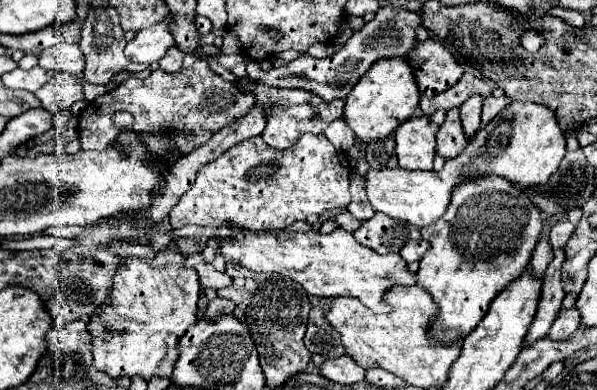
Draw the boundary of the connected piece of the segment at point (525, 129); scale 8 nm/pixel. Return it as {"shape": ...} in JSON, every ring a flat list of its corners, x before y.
{"shape":[[511,101,503,111,511,111,511,119,497,117,479,129,465,145,463,153,445,161,441,171,409,171,409,169,369,169,367,171,367,195,375,211,381,211,393,219,409,221,417,229,433,225,451,203,453,191,459,185,471,183,479,177,503,177,523,191,531,191,545,185,559,169,565,155,565,135,559,129,555,115,537,103]]}

